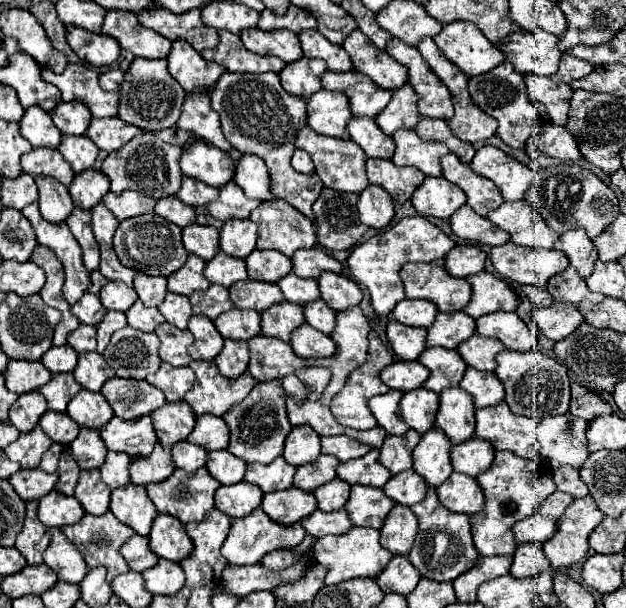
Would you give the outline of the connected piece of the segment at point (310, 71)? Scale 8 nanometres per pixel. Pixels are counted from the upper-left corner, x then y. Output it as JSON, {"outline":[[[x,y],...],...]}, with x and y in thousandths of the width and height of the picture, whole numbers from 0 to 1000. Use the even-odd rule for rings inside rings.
{"outline":[[[479,95],[476,102],[457,105],[457,112],[444,122],[450,145],[466,155],[492,164],[498,155],[514,148],[511,128],[521,118],[521,102]]]}

